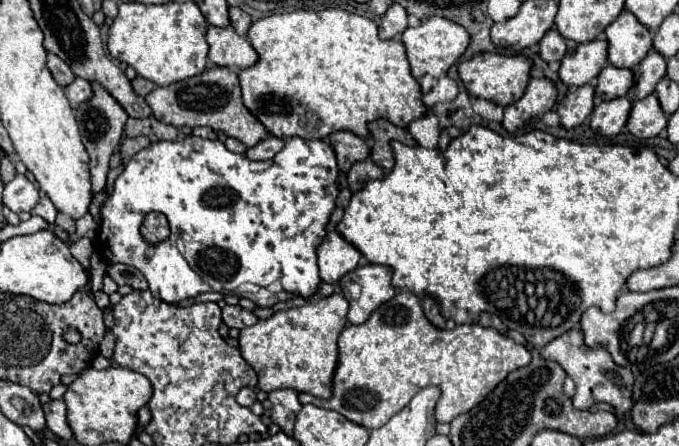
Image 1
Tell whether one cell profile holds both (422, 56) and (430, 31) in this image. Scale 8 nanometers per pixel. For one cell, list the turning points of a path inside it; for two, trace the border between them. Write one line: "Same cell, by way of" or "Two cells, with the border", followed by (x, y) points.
Same cell, by way of (426, 52)

